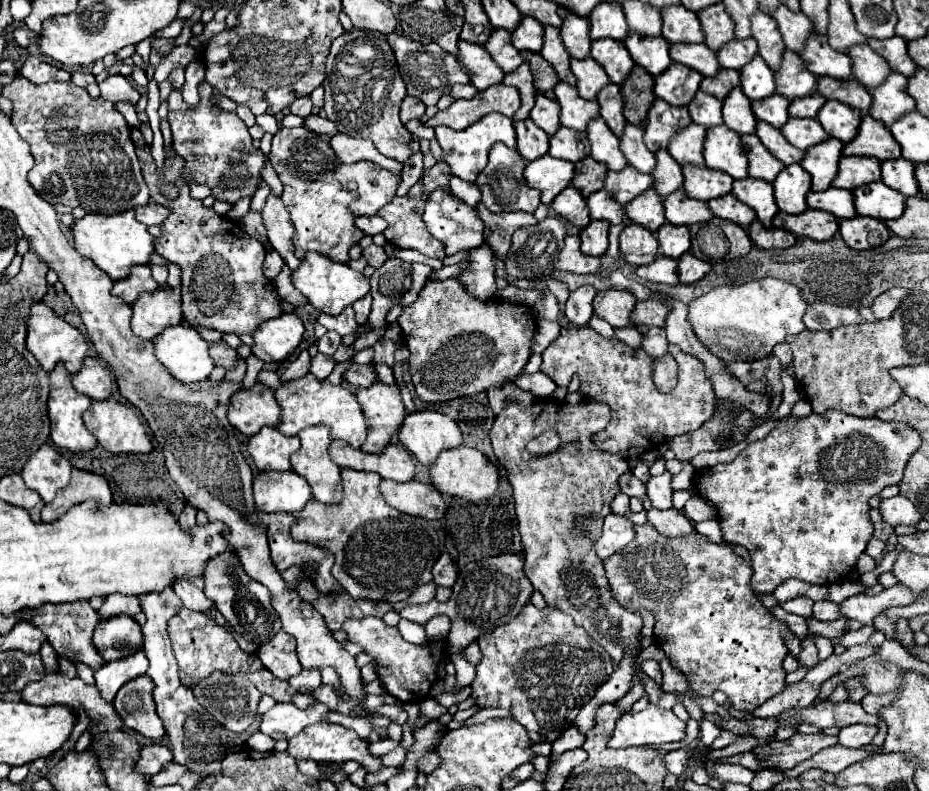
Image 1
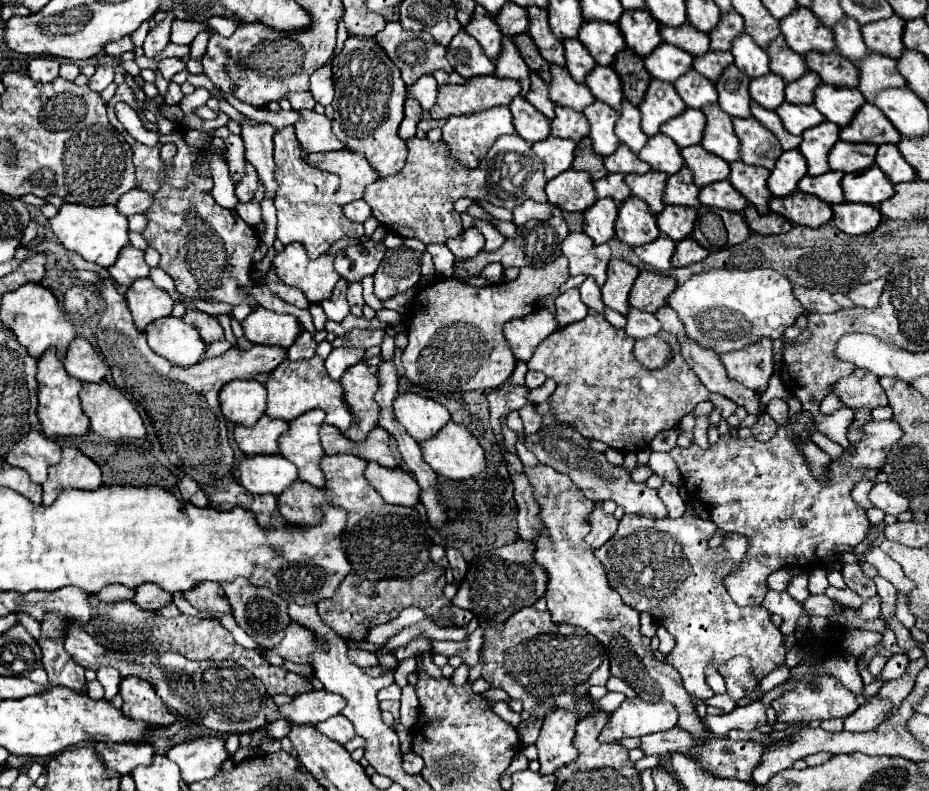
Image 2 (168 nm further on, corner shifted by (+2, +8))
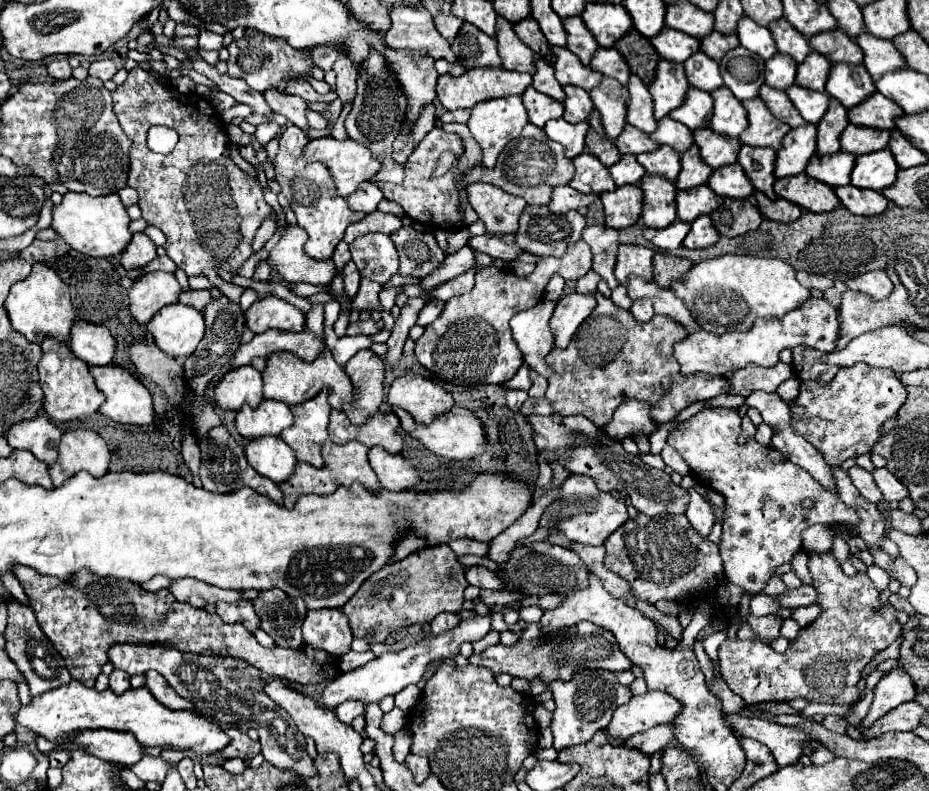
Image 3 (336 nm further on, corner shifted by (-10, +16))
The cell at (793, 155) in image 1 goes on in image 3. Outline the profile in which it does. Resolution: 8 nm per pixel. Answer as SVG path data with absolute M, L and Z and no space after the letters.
M763 84L761 98L767 104L767 108L773 112L773 116L779 118L781 122L789 124L791 128L799 128L805 124L805 120L801 118L801 114L797 112L797 108L791 104L789 96L783 90L775 90L775 88L769 88L767 84Z

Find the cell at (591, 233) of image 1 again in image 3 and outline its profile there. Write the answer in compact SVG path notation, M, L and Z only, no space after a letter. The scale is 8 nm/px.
M619 186L613 192L603 192L601 202L605 210L605 226L623 230L639 220L643 192L637 186Z

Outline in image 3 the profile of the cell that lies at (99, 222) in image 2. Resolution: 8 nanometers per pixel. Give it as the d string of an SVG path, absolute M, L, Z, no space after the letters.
M67 192L63 196L63 202L53 206L53 224L51 228L55 228L55 232L75 250L95 256L95 258L109 258L109 256L117 256L121 254L129 240L131 240L131 232L129 232L129 214L127 208L123 206L123 202L119 200L117 194L109 194L109 196L99 196L93 198L89 194L77 194L77 192Z

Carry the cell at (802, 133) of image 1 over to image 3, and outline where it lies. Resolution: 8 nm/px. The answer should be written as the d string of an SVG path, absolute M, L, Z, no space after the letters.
M793 84L791 88L787 88L787 96L809 124L819 124L819 120L829 108L829 96L825 92L813 92Z

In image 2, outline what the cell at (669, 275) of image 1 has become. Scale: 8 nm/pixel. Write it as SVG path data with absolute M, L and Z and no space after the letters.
M659 236L651 244L643 244L633 250L645 264L649 264L651 268L659 272L665 272L667 268L671 268L671 256L675 252L675 242L667 236Z

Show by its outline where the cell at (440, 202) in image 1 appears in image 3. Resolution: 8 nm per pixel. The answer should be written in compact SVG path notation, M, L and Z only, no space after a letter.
M485 232L481 236L471 236L467 240L467 246L477 250L477 252L483 252L483 254L489 254L491 258L501 258L505 262L511 262L517 258L517 254L521 254L521 248L515 244L515 236L513 234L491 234L491 232Z

